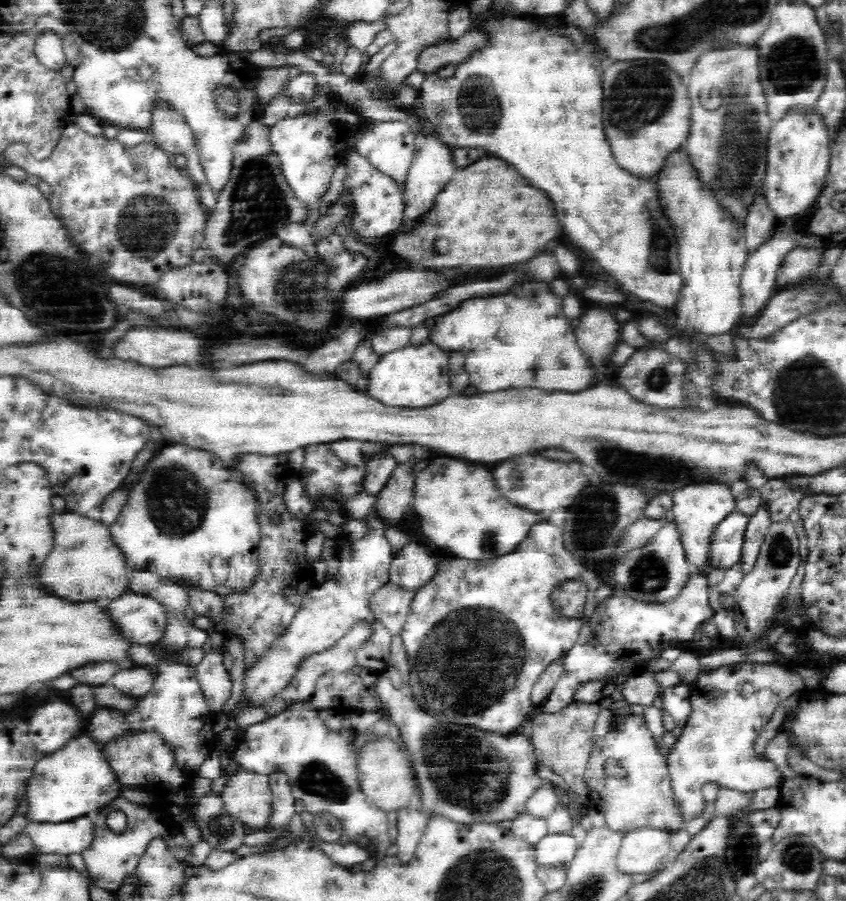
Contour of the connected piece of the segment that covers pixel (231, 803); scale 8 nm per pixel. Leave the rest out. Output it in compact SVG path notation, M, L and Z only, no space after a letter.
M238 768L230 775L224 790L220 794L224 803L225 811L238 820L241 820L248 830L263 830L265 827L272 804L269 775L254 773Z

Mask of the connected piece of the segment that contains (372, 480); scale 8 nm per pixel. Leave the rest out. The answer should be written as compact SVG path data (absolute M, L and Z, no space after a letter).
M378 451L375 456L370 457L366 461L363 490L376 497L397 463L396 457L390 451Z

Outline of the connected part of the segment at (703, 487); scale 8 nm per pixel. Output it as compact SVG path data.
M720 481L694 482L673 492L672 520L676 523L686 558L693 570L704 574L709 561L710 534L712 530L737 509L737 498L734 498L728 483Z

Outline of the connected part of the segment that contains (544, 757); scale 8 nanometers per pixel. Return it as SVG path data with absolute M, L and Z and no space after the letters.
M574 702L554 714L546 712L536 714L531 721L530 741L534 743L536 759L540 764L564 777L568 786L582 797L587 808L589 807L587 800L589 792L583 774L593 748L594 723L600 710L599 703L596 702L592 704L575 704Z

